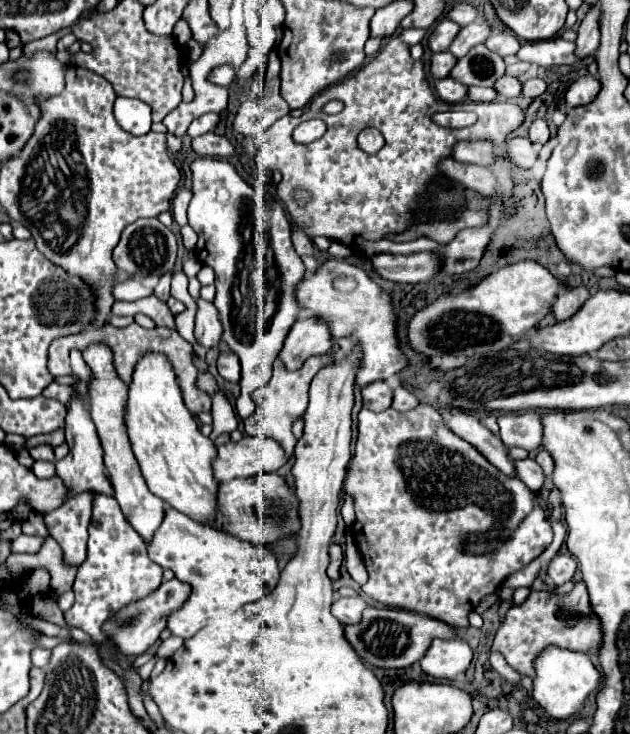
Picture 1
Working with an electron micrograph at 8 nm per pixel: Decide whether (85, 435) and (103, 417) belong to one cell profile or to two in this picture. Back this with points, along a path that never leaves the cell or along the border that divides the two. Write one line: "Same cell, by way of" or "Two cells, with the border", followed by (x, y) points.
Two cells, with the border (87, 403), (100, 444), (102, 445), (105, 471), (113, 488), (113, 495)

